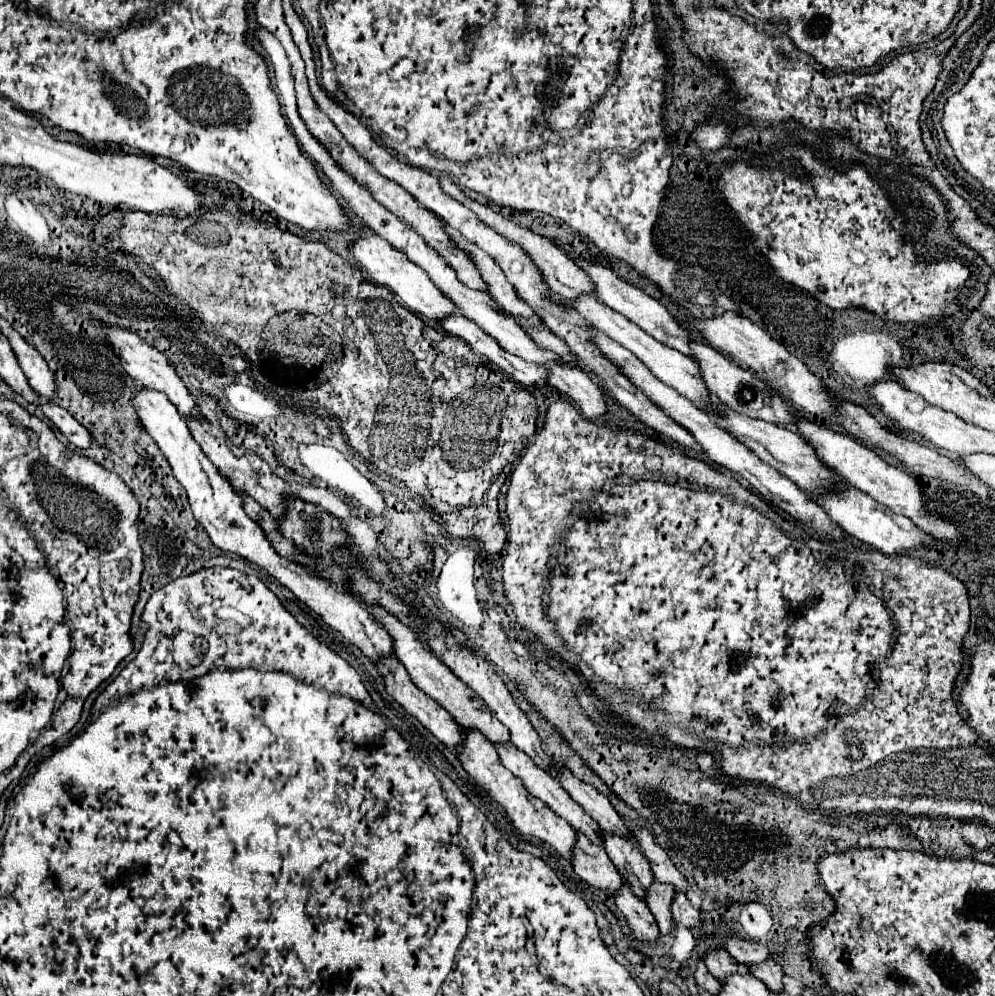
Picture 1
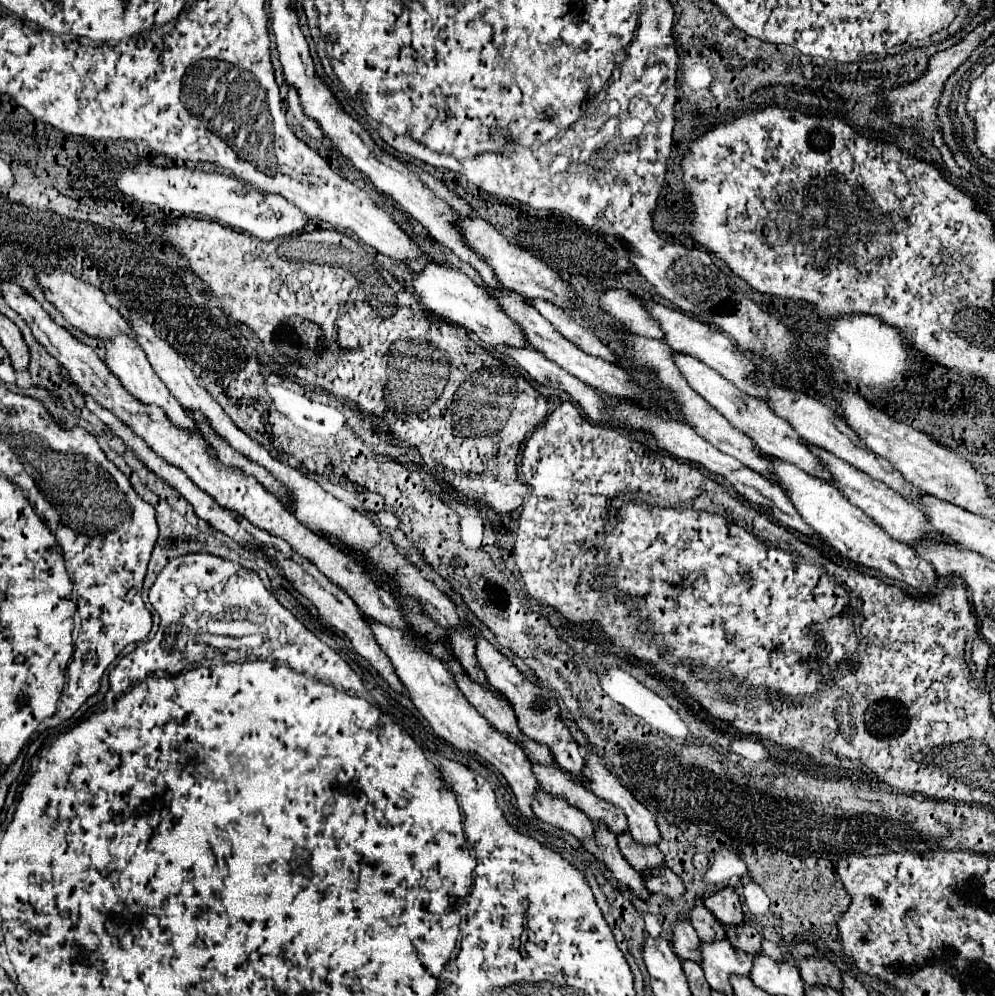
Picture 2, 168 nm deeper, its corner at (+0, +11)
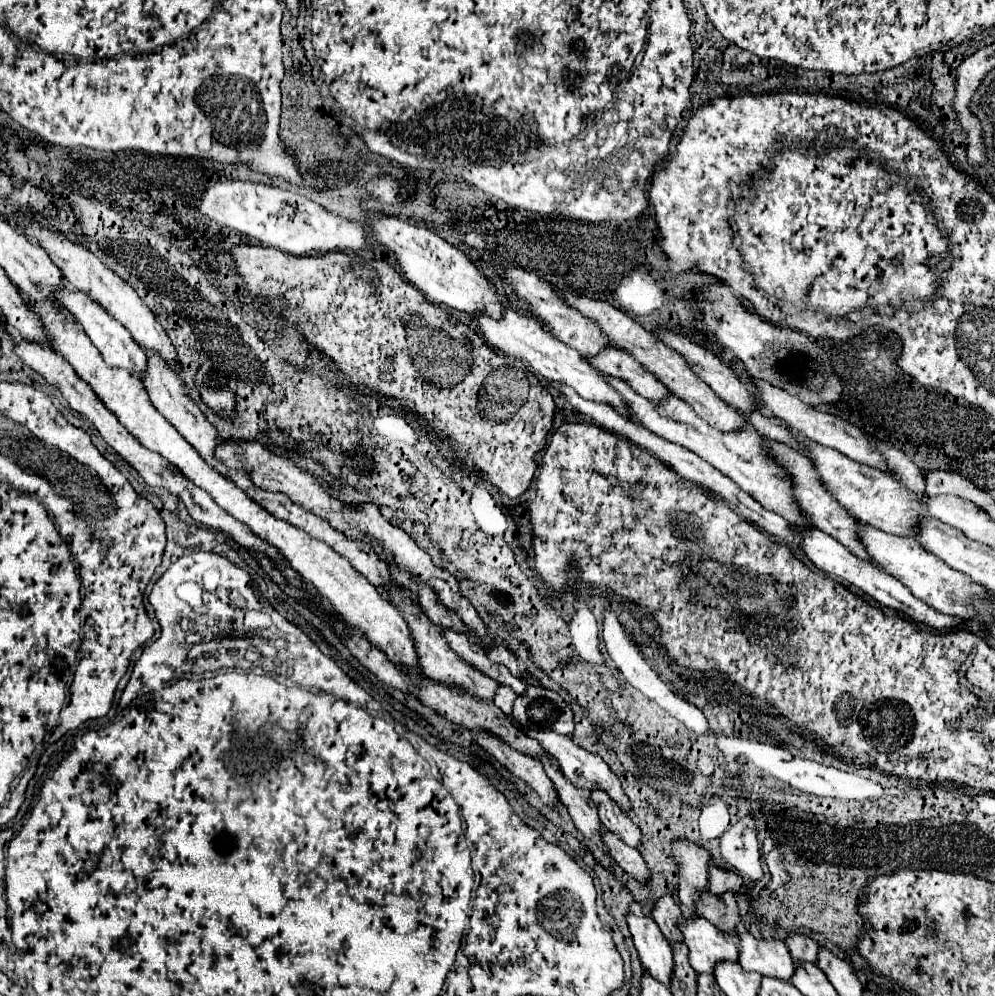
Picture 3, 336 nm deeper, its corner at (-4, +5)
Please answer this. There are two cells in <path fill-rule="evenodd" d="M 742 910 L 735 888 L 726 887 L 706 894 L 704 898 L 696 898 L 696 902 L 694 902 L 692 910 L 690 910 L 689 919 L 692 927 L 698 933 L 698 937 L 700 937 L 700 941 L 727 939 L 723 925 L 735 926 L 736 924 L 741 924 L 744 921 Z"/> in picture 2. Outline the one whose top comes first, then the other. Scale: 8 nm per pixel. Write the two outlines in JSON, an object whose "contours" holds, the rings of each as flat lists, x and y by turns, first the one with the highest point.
{"contours":[[[722,888,706,894,704,904,720,925,735,926,744,921,743,908,735,888]],[[703,897,696,898,689,915,690,923,698,933,700,941,727,939,723,925,720,925,710,910,707,910]]]}

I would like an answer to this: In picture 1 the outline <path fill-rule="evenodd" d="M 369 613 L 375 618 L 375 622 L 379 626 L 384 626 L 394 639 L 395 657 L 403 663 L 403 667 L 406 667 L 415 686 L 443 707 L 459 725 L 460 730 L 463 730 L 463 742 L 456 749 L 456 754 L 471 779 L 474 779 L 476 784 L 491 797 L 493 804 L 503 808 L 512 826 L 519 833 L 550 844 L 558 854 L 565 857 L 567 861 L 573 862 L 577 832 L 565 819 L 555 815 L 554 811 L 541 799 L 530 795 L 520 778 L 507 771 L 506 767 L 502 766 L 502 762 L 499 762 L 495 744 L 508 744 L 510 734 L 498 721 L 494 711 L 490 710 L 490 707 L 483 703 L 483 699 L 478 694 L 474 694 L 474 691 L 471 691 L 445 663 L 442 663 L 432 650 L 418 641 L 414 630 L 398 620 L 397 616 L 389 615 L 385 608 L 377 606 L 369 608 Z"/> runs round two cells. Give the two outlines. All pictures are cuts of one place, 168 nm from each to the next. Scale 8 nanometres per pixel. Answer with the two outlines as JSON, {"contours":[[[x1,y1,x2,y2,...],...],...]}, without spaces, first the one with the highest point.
{"contours":[[[374,606,369,608,369,613,375,618,375,622,379,626,384,626,391,638,394,639,395,657,403,663,403,667,406,667,415,686,443,707,459,725,460,730,463,730,464,733,471,729,482,732,482,735,493,744,508,744,510,742,508,730,498,721,494,711,490,710,490,707,483,703,483,699,478,694,474,694,474,691,471,691,466,683,463,683,445,663,442,663,432,650,418,641,413,629,398,620,397,616,389,615,385,608]],[[471,729,464,733,463,742,456,749,456,754,471,779,474,779,476,784,491,797,493,804,503,808,512,826,519,833,550,844,558,854,565,857,567,861,573,862,577,832,565,819,555,815,554,811,541,799,530,795,520,778,502,766,502,762,499,762,498,750,495,750,495,744,490,743,482,732]]]}

